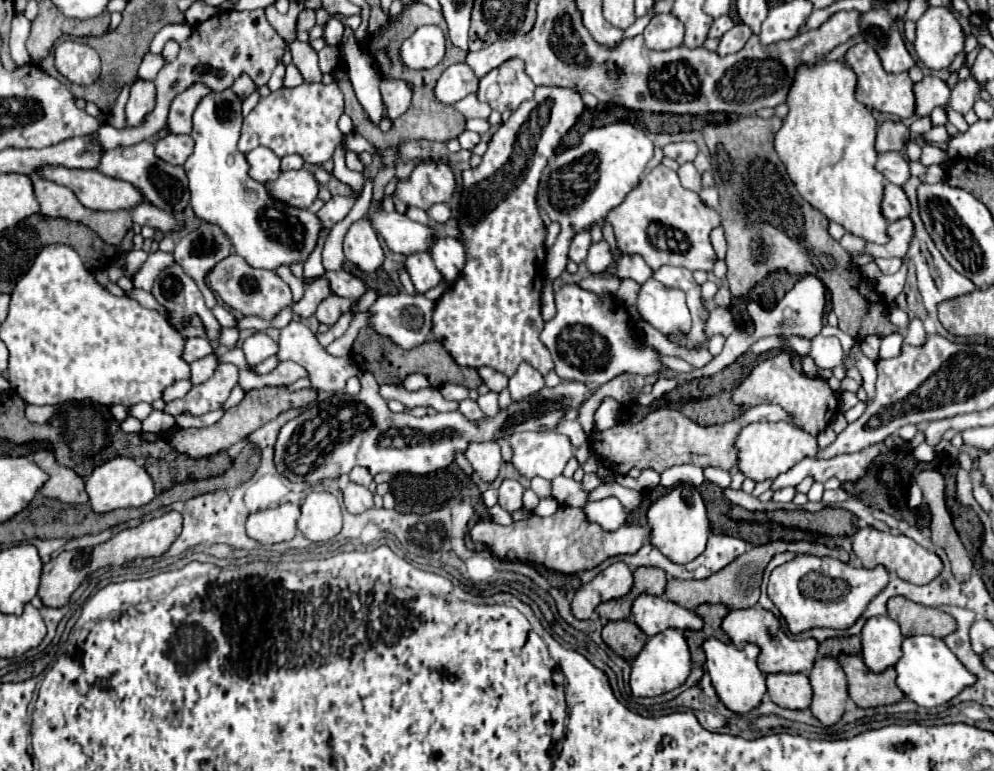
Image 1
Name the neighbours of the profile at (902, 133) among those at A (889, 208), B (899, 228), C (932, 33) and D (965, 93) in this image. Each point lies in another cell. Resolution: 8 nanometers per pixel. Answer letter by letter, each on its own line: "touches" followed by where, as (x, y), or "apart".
A: apart
B: apart
C: apart
D: apart

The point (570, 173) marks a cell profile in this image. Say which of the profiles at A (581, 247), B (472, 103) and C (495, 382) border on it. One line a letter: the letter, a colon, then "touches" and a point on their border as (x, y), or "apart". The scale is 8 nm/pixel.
A: touches (572, 240)
B: apart
C: apart

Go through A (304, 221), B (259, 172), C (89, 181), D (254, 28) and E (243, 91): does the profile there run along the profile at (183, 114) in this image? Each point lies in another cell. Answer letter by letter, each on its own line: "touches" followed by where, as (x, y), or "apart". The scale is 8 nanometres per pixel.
A: touches (194, 111)
B: apart
C: apart
D: touches (180, 93)
E: apart

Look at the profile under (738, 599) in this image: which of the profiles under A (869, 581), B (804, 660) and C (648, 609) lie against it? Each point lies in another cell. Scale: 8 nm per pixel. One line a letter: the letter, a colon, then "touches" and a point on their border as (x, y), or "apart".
A: touches (824, 556)
B: touches (743, 608)
C: touches (678, 604)

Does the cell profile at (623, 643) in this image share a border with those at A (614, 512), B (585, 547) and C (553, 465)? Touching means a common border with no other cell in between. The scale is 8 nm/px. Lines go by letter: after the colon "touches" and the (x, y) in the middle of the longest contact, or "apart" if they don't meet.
A: apart
B: apart
C: apart

